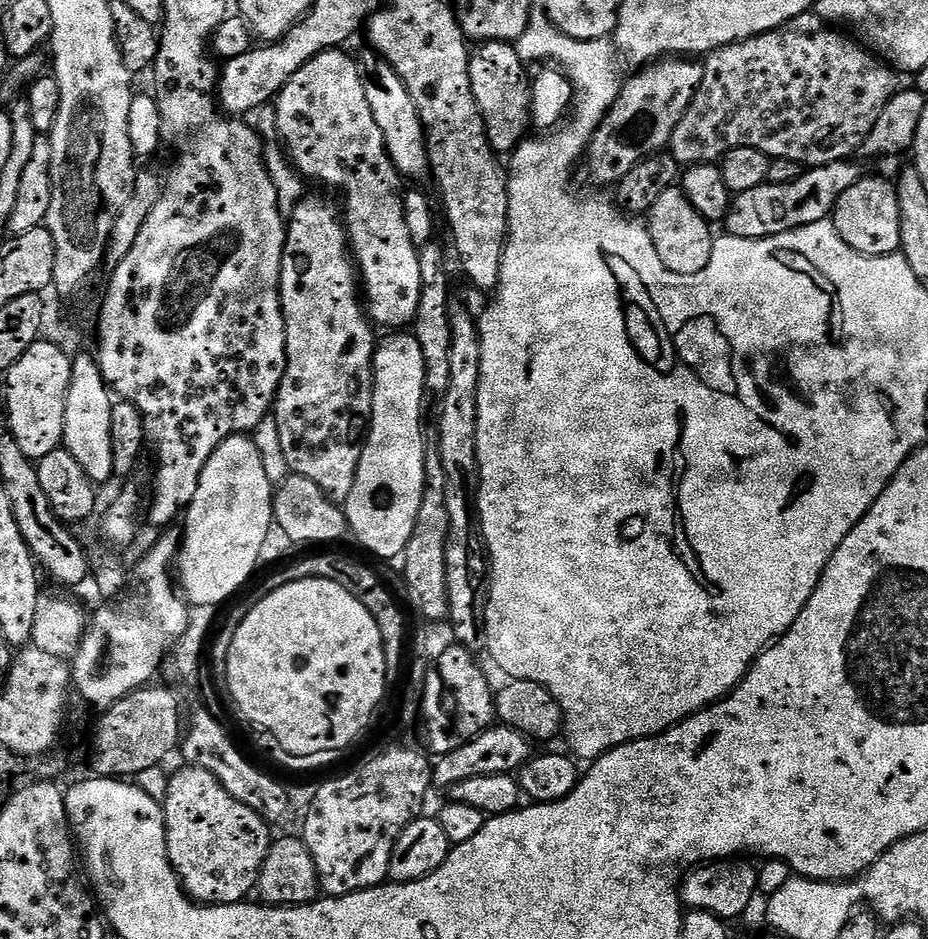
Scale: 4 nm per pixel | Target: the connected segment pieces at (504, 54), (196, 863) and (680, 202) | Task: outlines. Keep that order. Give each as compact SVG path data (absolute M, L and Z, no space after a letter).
M486 40L477 43L468 57L474 102L478 102L488 144L497 154L515 152L517 146L524 143L529 135L530 80L529 77L524 77L524 68L526 61L518 54L515 43L507 40Z
M180 766L180 769L174 771L168 777L168 793L162 802L162 811L164 813L164 825L166 826L166 842L168 843L168 857L172 863L172 868L178 874L180 885L184 891L196 901L197 904L239 904L247 901L248 896L253 895L254 889L257 887L260 871L268 857L268 848L274 839L273 833L268 833L270 828L269 821L264 820L254 810L250 810L250 806L246 806L242 802L238 802L238 798L234 798L226 790L226 786L222 786L222 782L218 782L218 778L214 778L214 774L210 774L210 770L205 768L194 768L191 766Z
M673 186L658 197L658 202L650 206L646 214L648 233L654 242L654 250L658 250L658 258L662 258L666 270L674 270L674 274L693 276L710 262L710 254L714 243L713 225L690 206L690 198L678 186Z

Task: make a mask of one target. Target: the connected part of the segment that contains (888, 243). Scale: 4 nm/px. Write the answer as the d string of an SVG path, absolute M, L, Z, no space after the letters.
M871 176L859 180L842 194L842 198L838 198L836 211L830 219L844 241L863 256L890 256L900 251L898 194L887 179Z

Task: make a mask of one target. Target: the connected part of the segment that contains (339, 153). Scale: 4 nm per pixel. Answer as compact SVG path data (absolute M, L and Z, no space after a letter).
M329 50L320 52L308 62L288 82L283 90L276 95L274 107L277 116L277 137L282 145L283 151L291 161L292 167L300 174L305 181L317 180L320 184L325 184L328 188L340 188L344 195L344 204L342 203L342 220L346 225L350 251L354 257L354 263L358 269L359 279L362 281L362 303L366 309L366 315L373 325L388 328L384 330L404 330L404 328L413 323L416 319L418 302L420 301L420 291L422 290L422 274L420 273L420 253L410 242L410 230L406 226L406 214L404 213L404 198L401 189L396 189L402 184L402 177L392 164L392 159L388 157L386 142L382 138L382 130L378 130L378 122L374 122L374 114L370 114L370 102L366 102L366 94L362 90L362 78L360 70L355 59L352 60L344 53L344 50Z

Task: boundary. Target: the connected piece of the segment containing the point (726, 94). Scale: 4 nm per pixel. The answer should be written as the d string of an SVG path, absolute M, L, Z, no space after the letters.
M807 11L798 18L790 18L790 22L786 22L766 34L758 34L754 38L739 40L709 52L703 61L702 82L698 86L690 106L686 106L686 114L682 114L682 122L678 122L678 126L672 135L670 145L672 157L682 166L716 164L724 159L725 154L731 148L753 148L762 154L766 154L772 160L789 160L790 162L798 162L808 168L821 168L830 162L849 159L853 154L856 154L852 152L859 153L864 147L864 140L870 134L870 130L874 130L874 122L878 122L882 110L886 110L886 106L892 101L892 97L896 95L898 91L896 79L898 79L898 76L885 61L873 55L867 47L861 46L855 39L852 39L853 41L847 40L840 32L843 31L825 24L811 11Z

